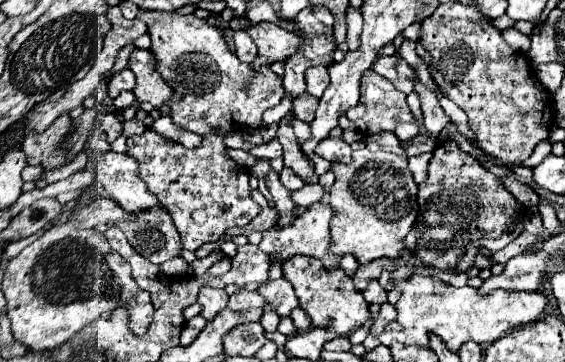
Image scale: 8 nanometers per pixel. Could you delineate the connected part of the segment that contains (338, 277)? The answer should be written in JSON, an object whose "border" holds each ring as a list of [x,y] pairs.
{"border":[[[291,257],[283,261],[283,275],[291,281],[295,295],[299,297],[299,305],[311,317],[315,327],[335,331],[337,335],[347,335],[371,319],[369,305],[361,293],[355,293],[353,281],[343,273],[343,269],[325,269],[321,261],[313,257]]]}

